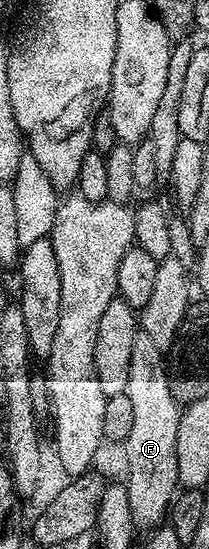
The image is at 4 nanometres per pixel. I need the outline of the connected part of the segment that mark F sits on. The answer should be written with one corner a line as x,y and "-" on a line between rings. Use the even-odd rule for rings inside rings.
137,332
135,343
131,343
131,371
124,391
131,399
135,424
131,427
131,435
127,435
123,443
125,465
129,468
129,478
124,478
123,484
127,487
134,526
141,528
142,525
145,531
160,526
166,520
179,489
175,471
175,439
182,406
172,395
167,361
161,357
164,357
162,349
146,333

